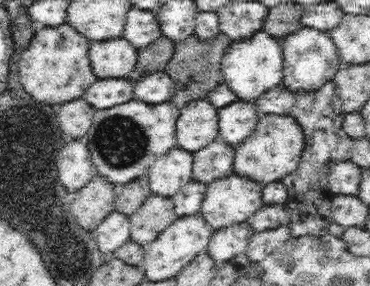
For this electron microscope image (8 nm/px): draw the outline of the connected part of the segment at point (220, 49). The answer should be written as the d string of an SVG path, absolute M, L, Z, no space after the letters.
M224 33L201 41L195 35L174 43L173 56L165 64L163 70L175 82L175 94L171 102L180 110L191 101L205 99L208 92L215 90L216 86L223 82L221 75L221 58L227 51L232 39Z

